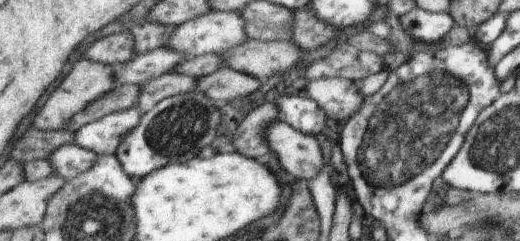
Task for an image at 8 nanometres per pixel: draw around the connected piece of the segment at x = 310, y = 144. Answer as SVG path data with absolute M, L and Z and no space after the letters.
M282 121L272 124L267 128L267 133L264 135L267 137L272 153L278 155L282 167L290 175L294 175L296 180L304 180L310 183L323 170L325 159L316 136L296 131L291 125Z

